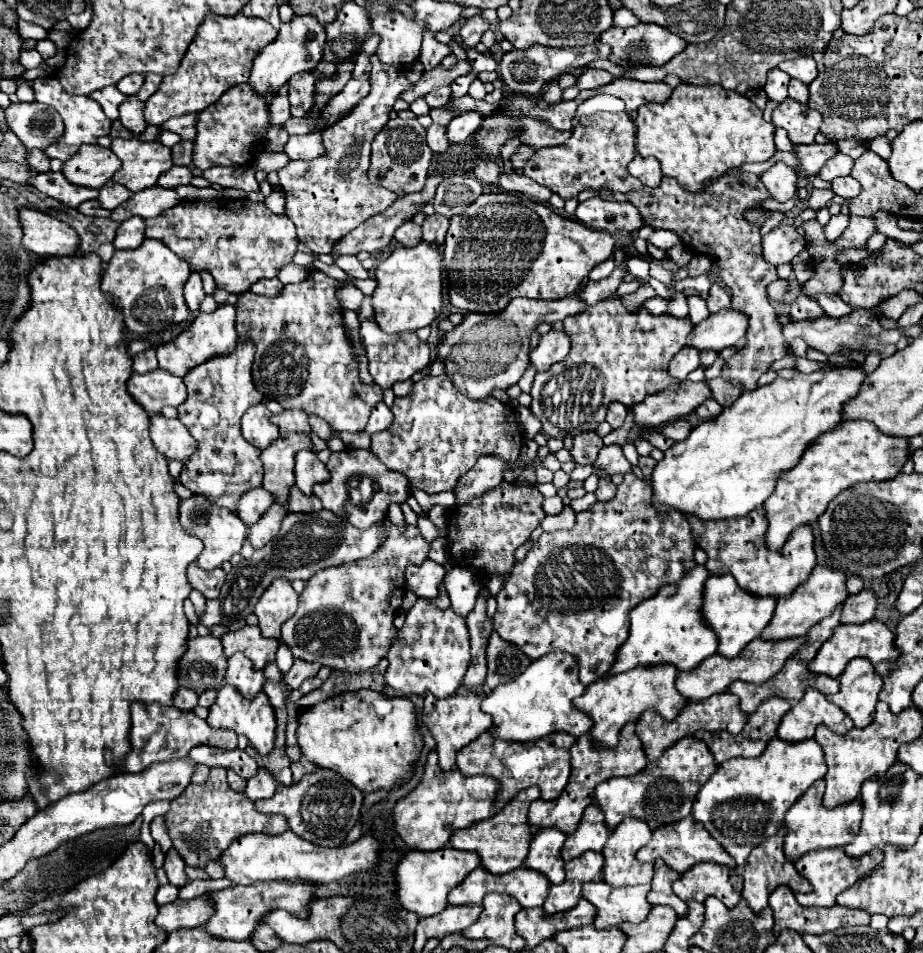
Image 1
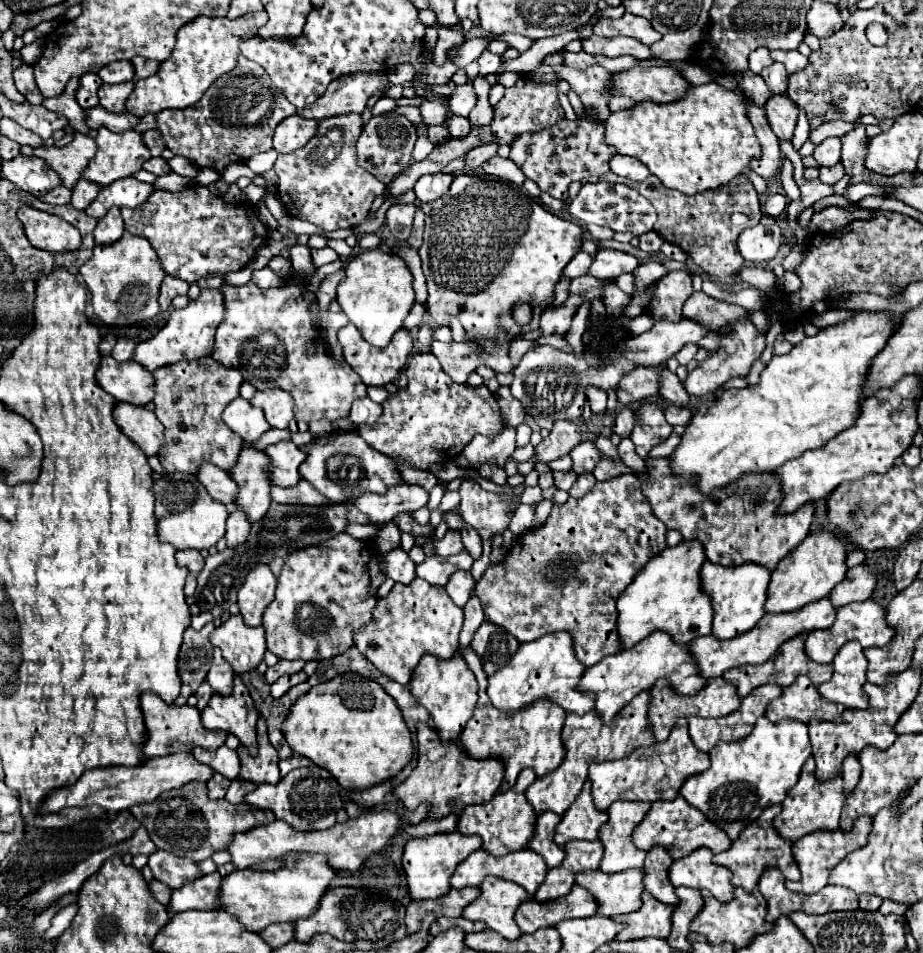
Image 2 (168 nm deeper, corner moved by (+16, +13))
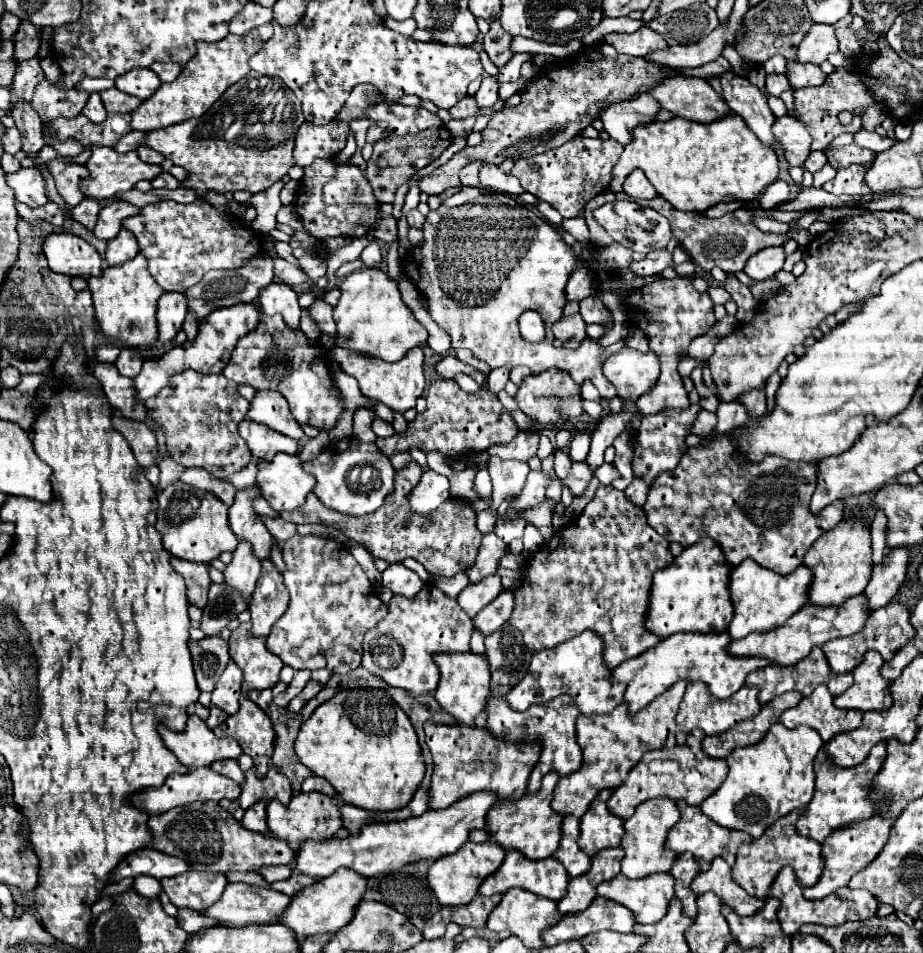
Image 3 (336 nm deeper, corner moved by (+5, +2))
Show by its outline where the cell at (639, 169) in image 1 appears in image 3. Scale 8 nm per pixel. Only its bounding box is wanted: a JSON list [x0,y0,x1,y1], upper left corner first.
[623,170,657,200]

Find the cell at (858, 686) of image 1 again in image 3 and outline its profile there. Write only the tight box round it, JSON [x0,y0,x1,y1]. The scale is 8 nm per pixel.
[835,650,893,710]

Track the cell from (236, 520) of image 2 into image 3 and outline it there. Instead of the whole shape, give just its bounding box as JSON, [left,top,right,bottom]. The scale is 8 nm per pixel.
[225,542,261,602]

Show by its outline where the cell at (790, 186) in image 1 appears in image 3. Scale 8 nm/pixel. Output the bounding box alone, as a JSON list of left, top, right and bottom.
[719,70,775,146]

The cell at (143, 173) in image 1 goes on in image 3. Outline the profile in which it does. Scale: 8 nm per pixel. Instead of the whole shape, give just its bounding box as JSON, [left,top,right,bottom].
[79,146,163,200]

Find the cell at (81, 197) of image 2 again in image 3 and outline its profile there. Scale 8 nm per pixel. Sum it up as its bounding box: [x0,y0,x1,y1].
[71,198,101,230]

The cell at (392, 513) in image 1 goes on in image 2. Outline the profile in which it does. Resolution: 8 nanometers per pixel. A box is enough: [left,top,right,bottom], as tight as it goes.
[346,523,380,540]

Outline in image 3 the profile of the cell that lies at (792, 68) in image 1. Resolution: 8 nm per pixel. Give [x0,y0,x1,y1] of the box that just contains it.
[787,62,825,88]

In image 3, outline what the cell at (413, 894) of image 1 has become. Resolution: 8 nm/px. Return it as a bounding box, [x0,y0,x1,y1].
[427,840,505,906]

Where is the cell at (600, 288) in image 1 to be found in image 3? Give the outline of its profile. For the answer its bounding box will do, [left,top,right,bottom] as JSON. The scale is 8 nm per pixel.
[631,250,673,276]

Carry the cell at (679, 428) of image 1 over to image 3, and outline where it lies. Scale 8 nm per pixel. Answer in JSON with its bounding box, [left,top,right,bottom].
[693,410,717,436]

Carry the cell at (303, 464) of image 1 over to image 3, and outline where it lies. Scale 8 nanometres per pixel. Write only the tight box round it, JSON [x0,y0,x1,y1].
[255,454,315,514]

